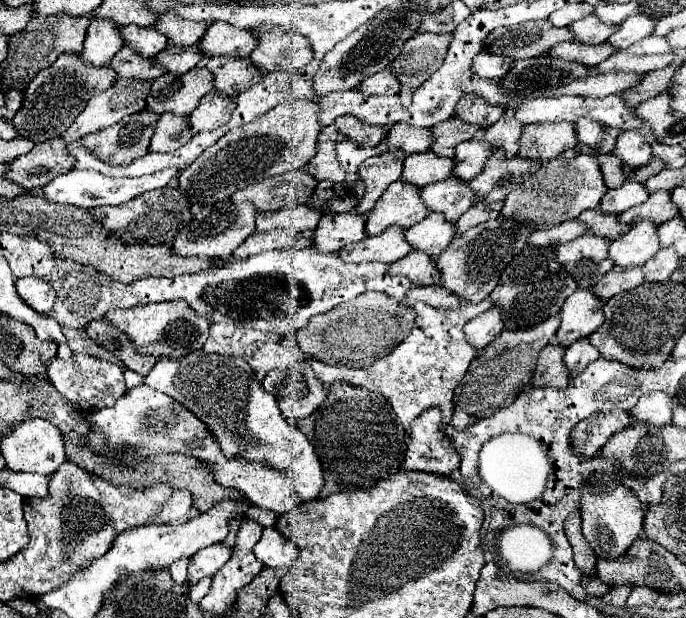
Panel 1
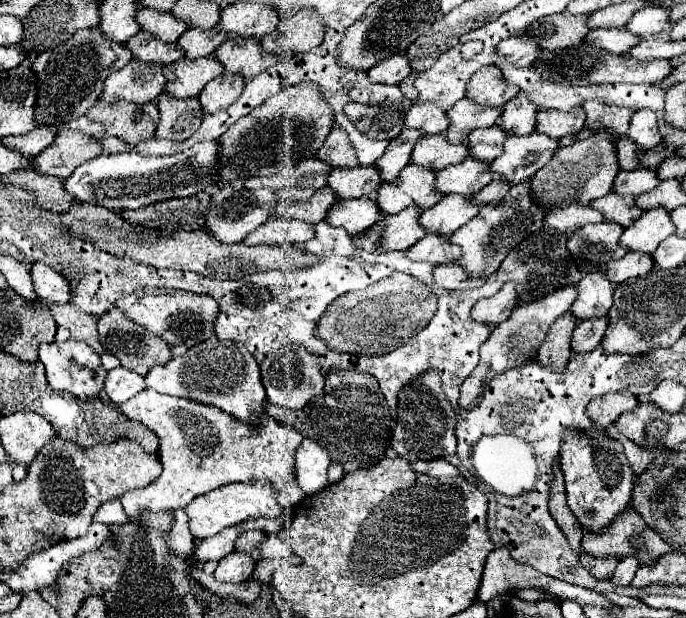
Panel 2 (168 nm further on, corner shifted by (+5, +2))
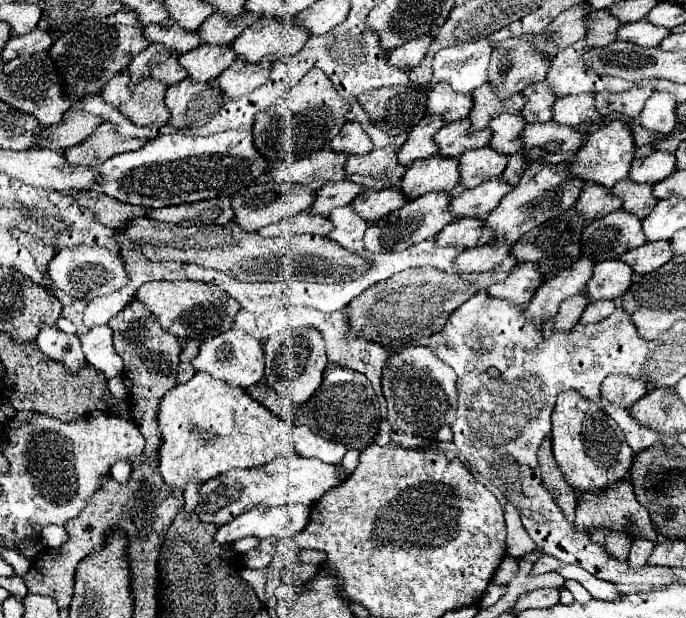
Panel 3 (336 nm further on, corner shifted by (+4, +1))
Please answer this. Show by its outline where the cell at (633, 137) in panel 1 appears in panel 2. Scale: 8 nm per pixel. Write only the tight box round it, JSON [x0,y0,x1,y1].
[627,110,661,150]

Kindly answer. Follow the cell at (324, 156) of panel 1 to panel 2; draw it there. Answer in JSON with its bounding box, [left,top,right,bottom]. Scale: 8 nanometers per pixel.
[317,128,357,168]

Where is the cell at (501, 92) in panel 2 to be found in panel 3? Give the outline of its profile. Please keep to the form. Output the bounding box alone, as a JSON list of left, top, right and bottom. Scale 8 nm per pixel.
[488,35,550,99]

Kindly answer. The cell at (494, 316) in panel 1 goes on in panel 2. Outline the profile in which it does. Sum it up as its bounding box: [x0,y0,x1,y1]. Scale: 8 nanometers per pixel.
[471,282,517,326]

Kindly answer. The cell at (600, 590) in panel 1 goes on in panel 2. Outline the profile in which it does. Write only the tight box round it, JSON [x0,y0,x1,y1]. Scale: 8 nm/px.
[579,552,619,580]

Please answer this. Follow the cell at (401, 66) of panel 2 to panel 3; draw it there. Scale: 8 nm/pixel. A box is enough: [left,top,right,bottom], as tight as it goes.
[388,35,432,69]

